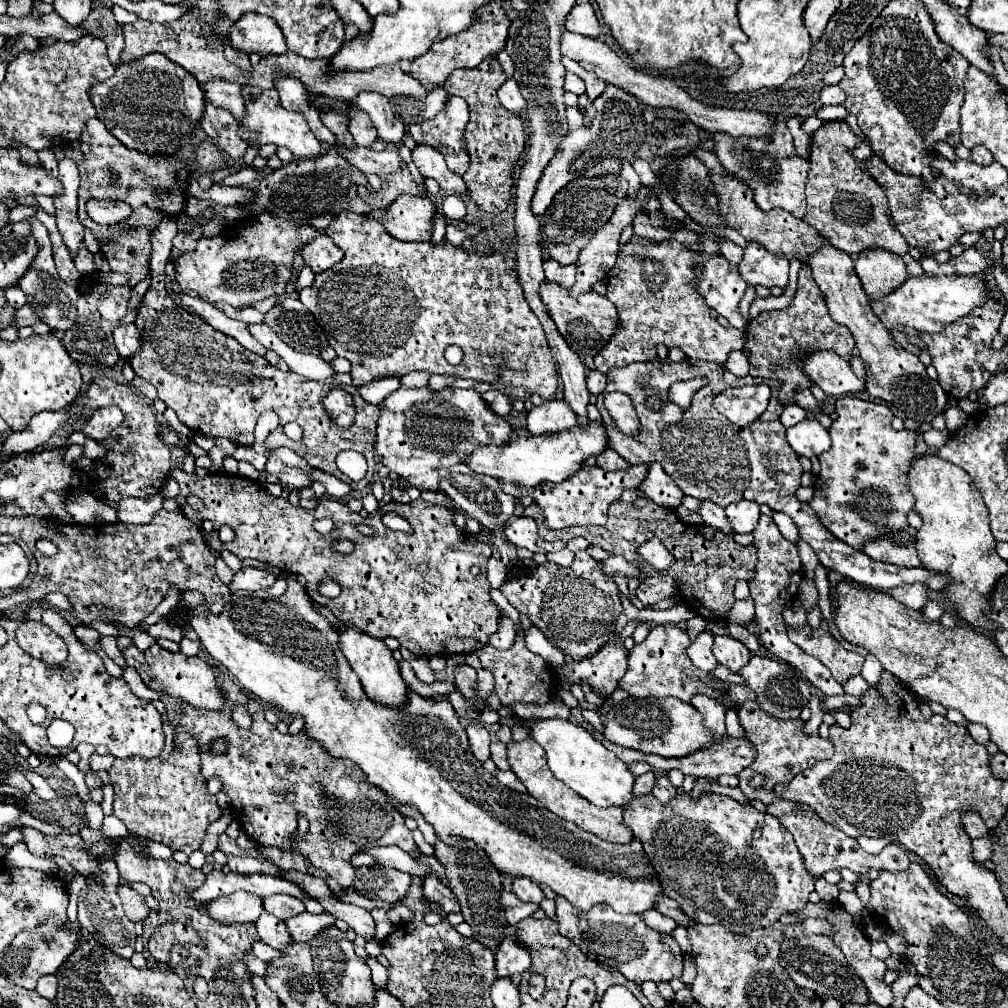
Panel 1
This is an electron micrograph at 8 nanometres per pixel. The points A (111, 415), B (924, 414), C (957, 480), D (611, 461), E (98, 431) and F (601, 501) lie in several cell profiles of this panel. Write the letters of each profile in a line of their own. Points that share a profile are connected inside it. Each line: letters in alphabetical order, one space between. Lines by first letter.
A E
B
C
D
F

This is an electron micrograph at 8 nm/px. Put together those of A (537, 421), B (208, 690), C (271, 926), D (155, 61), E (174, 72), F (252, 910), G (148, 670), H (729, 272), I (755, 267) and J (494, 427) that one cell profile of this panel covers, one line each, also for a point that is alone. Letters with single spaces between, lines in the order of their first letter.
A
B G
C
D E
F
H
I
J

